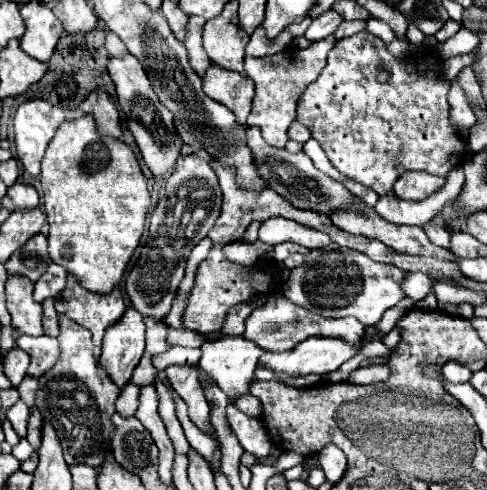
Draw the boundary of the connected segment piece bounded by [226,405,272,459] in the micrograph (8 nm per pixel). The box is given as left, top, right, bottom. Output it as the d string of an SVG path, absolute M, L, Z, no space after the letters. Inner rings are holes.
M228 405L226 417L232 433L238 437L244 451L256 455L258 459L264 459L272 451L272 441L268 437L266 427L260 423L260 419L244 415L234 405Z

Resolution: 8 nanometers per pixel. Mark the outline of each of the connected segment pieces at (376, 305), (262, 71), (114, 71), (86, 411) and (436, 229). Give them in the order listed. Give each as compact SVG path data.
M336 243L314 249L306 255L304 265L290 271L288 281L282 285L284 297L300 307L320 313L322 317L356 317L362 325L376 325L382 313L404 299L402 281L406 273L394 265L378 263L358 251L338 247Z
M326 37L312 41L306 49L288 49L276 57L246 57L244 69L246 75L256 83L256 97L252 101L252 113L248 117L250 127L260 127L264 139L272 147L284 147L288 141L288 127L296 119L296 103L304 89L316 81L320 71L326 65L326 55L334 47L336 39Z
M126 55L124 59L112 57L108 63L108 73L116 85L120 107L126 113L128 127L130 127L130 131L140 147L144 163L148 165L148 169L152 171L152 175L158 181L166 181L168 175L174 171L174 165L180 157L180 147L182 147L182 137L176 133L172 113L160 103L160 99L154 93L140 61L136 61L132 55Z
M58 315L60 321L60 359L48 375L40 377L40 389L36 393L36 407L42 417L54 425L64 449L68 465L90 465L100 469L106 461L106 453L112 451L112 433L116 431L110 417L116 413L114 403L120 389L110 381L108 373L100 365L100 347L92 345L92 333L80 327L68 317Z
M426 223L424 225L424 231L426 235L430 237L430 241L434 245L440 245L440 247L446 247L448 249L448 243L450 243L450 233L446 231L446 227L440 227L436 223Z

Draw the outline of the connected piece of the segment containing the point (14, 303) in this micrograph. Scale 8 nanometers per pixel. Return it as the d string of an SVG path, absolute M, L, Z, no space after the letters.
M10 275L6 281L6 307L8 313L12 315L12 329L14 329L14 337L28 333L28 335L42 335L42 305L36 303L32 299L32 281L28 281L28 277L14 277Z

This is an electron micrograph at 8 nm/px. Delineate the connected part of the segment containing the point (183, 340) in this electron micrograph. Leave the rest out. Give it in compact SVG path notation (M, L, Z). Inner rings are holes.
M170 329L168 331L168 337L170 337L170 345L184 345L184 347L200 347L204 343L204 335L198 335L194 331L188 331L188 329Z

